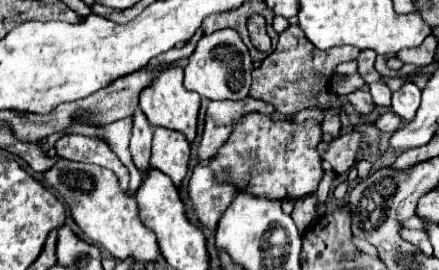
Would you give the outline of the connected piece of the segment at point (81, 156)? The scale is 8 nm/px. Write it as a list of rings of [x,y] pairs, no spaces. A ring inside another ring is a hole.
[[[65,134],[55,142],[55,150],[57,150],[57,156],[61,156],[61,158],[77,160],[77,162],[89,162],[89,164],[109,168],[117,176],[119,186],[123,190],[127,190],[129,172],[103,140],[83,138],[79,134]]]

